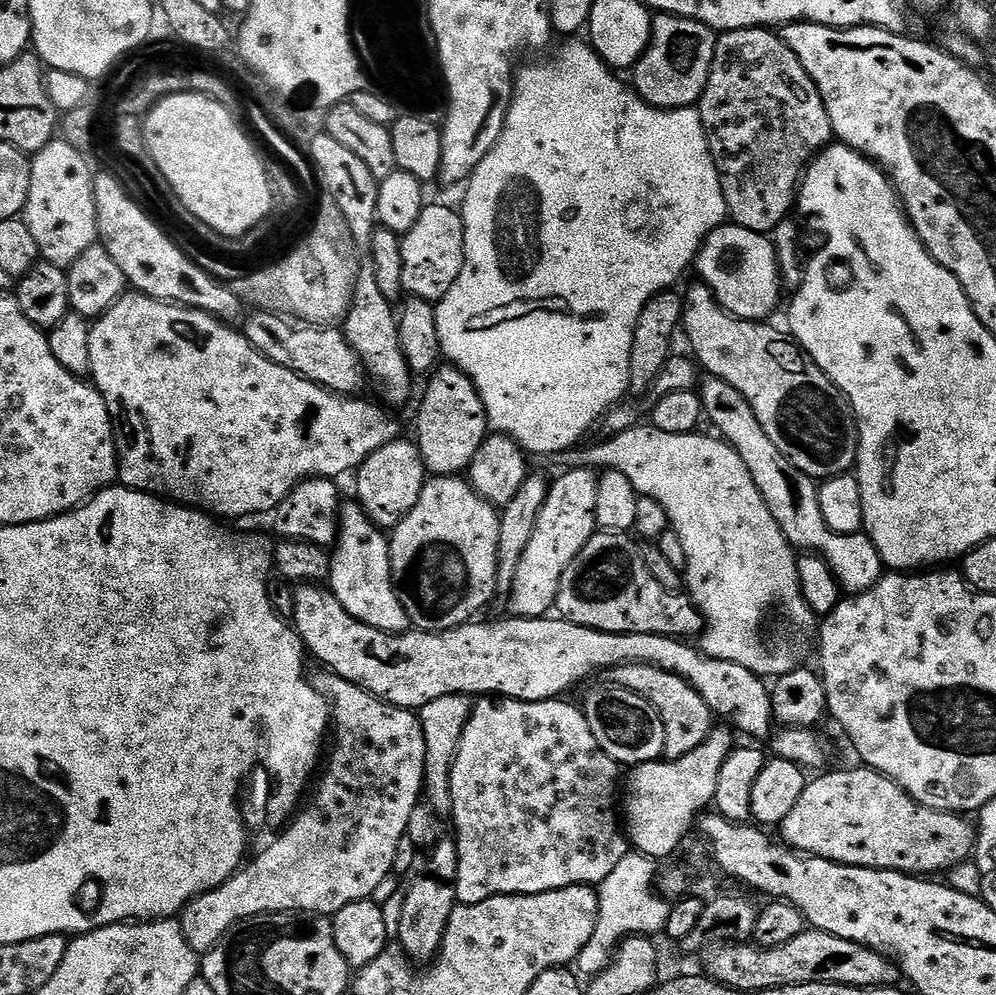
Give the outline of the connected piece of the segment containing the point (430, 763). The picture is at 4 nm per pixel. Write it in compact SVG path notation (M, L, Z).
M450 694L442 698L434 698L434 702L430 702L418 712L422 734L426 738L424 800L432 813L440 818L449 817L452 813L453 796L450 790L450 774L454 766L454 758L458 754L458 746L462 742L462 730L466 730L466 722L472 713L473 703L473 697Z

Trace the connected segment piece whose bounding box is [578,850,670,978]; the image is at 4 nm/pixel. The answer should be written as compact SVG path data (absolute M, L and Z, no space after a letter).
M629 850L610 870L608 877L598 885L600 909L598 910L598 926L594 926L594 935L590 942L582 946L582 954L578 961L578 972L581 977L591 978L606 970L613 963L616 947L627 936L652 936L655 932L663 933L668 927L670 904L657 891L658 864L650 856Z

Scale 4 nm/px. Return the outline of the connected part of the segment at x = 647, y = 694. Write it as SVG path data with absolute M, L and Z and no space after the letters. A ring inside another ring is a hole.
M622 664L619 668L611 669L610 676L615 687L625 688L646 698L646 702L658 710L664 727L664 756L667 759L677 760L690 754L690 750L698 750L698 746L702 746L702 742L706 742L712 733L714 714L706 706L702 694L698 694L698 690L694 690L694 686L690 686L678 674L649 664Z

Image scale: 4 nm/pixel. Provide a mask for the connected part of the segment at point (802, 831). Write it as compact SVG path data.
M859 766L860 768L848 768L845 772L828 772L825 771L823 774L825 776L820 776L817 780L809 779L807 783L805 783L804 789L802 790L802 798L798 798L798 802L794 806L794 810L790 810L790 814L786 814L786 818L783 822L778 826L778 836L783 843L787 844L789 848L795 848L798 852L803 852L806 856L817 856L818 858L822 858L823 860L833 860L834 862L838 862L839 864L849 864L850 866L858 866L859 868L889 868L892 872L906 872L909 874L932 874L928 872L944 872L947 868L952 868L955 864L960 864L964 859L971 857L973 855L975 846L976 846L976 833L977 829L975 827L972 828L967 824L965 817L963 815L957 814L955 812L939 812L937 808L927 808L925 804L920 804L911 796L908 791L906 791L902 786L898 786L897 784L890 779L889 776L883 776L882 773L876 772L874 769L869 768L867 766Z

